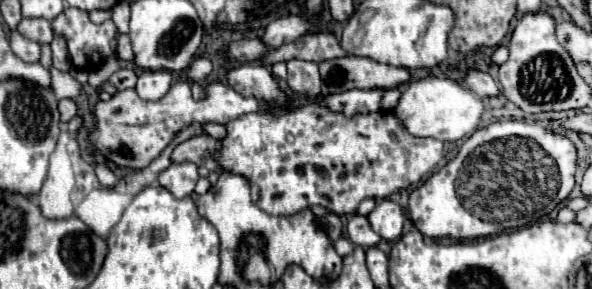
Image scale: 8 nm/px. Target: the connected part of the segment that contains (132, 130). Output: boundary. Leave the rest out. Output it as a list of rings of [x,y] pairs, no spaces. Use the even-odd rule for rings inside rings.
[[[220,81],[208,83],[204,91],[204,99],[194,99],[188,83],[174,83],[170,91],[158,101],[144,101],[136,95],[134,89],[120,91],[110,101],[98,101],[94,107],[96,131],[88,135],[90,143],[96,147],[96,161],[112,161],[124,169],[142,169],[152,159],[156,159],[156,155],[160,155],[160,151],[170,143],[174,133],[178,133],[192,121],[228,123],[230,119],[252,113],[262,105],[262,101],[254,95],[246,97]]]

